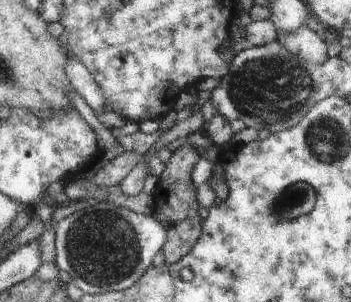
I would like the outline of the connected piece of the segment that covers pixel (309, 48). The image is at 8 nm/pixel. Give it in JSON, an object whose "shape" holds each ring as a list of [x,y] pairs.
{"shape":[[[306,25],[298,27],[291,33],[278,32],[277,40],[290,52],[313,63],[324,62],[327,57],[326,41]]]}

